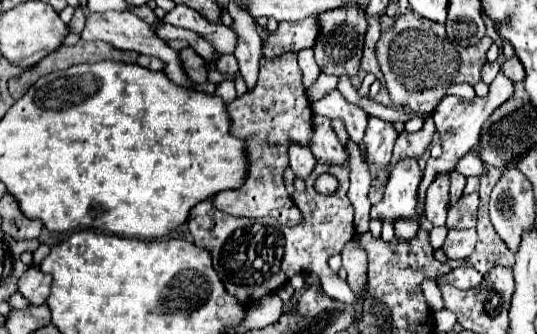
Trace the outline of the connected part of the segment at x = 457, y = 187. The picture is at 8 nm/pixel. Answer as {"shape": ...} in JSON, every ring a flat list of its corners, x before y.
{"shape":[[450,172,450,202,456,204,458,198,462,196,462,190,466,186,466,176,462,176,460,172]]}

